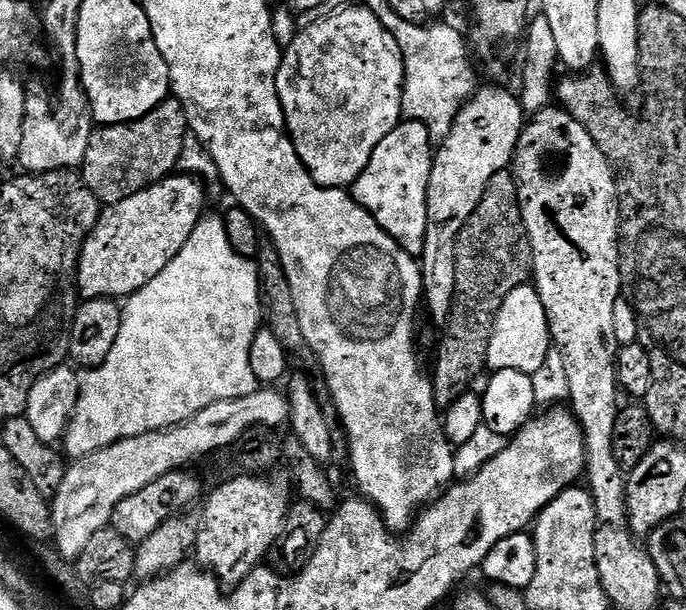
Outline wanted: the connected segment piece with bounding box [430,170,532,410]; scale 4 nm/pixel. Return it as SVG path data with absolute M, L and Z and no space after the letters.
M505 170L494 174L482 194L482 200L470 214L470 218L462 226L460 237L456 240L456 304L466 308L466 314L458 318L458 328L462 332L474 332L481 338L454 338L448 332L440 340L440 349L436 352L436 373L430 376L434 392L435 404L440 410L447 410L456 399L473 387L472 383L480 376L480 371L485 371L487 348L490 346L492 328L495 326L496 315L499 308L506 301L506 296L515 287L529 283L532 276L532 241L528 239L528 225L524 222L524 213L520 203L520 190L515 175Z

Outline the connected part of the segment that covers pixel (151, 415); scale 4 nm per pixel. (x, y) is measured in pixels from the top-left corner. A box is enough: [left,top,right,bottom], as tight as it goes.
[62,214,258,458]

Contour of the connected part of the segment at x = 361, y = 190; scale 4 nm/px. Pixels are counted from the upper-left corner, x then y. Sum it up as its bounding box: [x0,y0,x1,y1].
[354,119,434,257]

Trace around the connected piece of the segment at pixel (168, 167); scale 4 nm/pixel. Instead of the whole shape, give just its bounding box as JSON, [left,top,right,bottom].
[82,98,188,206]

